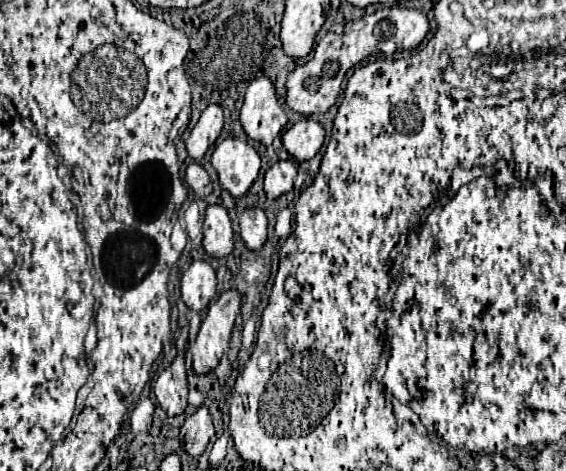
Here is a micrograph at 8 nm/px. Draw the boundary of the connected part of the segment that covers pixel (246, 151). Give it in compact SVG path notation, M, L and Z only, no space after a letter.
M227 137L217 143L211 155L211 165L219 175L221 187L233 197L241 197L257 179L261 159L249 143L239 141L235 137Z

